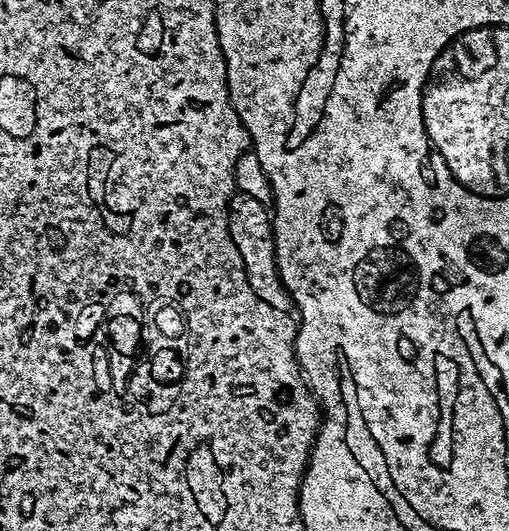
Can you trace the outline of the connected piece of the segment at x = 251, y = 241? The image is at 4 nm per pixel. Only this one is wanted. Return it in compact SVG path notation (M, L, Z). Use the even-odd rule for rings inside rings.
M233 195L228 206L228 229L234 246L238 246L238 254L242 254L250 290L254 290L262 302L270 302L270 306L283 312L289 311L293 307L292 296L286 290L276 265L276 233L269 205L258 202L258 198L253 196Z

